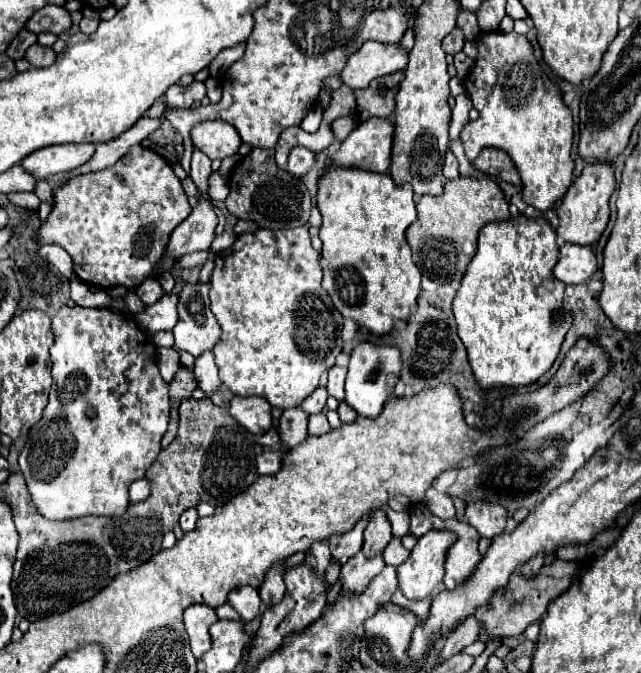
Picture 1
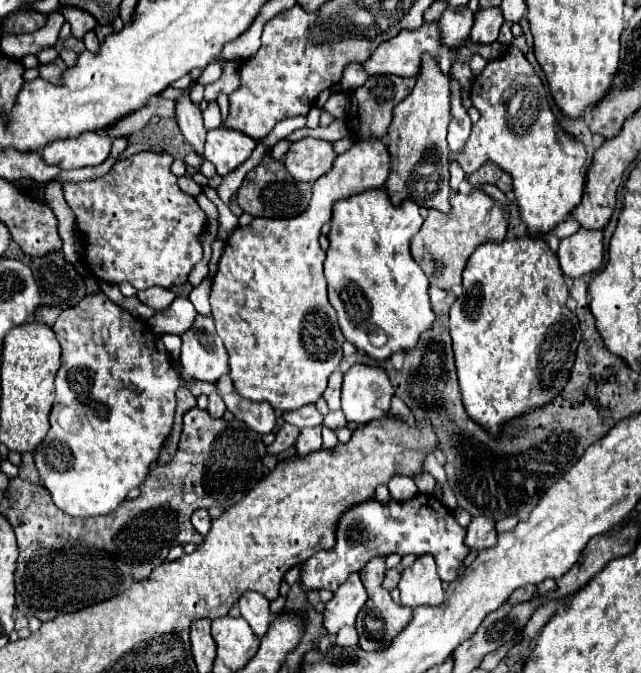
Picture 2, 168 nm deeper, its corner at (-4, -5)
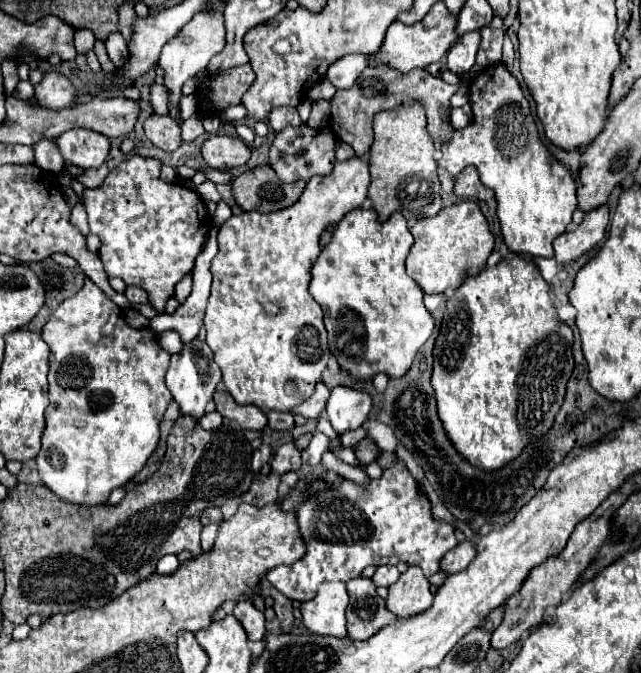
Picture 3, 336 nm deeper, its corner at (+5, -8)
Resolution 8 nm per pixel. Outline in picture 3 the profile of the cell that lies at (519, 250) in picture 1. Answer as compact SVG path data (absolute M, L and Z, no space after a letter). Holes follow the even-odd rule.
M514 256L512 260L502 260L492 268L484 268L478 276L466 278L462 282L462 286L454 292L454 298L448 298L448 308L444 312L440 334L434 344L434 370L432 370L432 386L434 386L436 406L438 406L438 418L442 418L442 428L446 430L446 436L450 438L454 450L458 450L458 454L462 454L462 458L466 458L470 464L474 464L482 470L500 470L502 466L506 466L514 458L518 458L530 442L534 442L536 438L546 434L552 428L554 418L564 402L566 382L574 368L572 340L574 340L572 330L564 322L560 322L556 316L556 308L550 298L548 282L540 276L540 272L536 270L536 266L530 260Z

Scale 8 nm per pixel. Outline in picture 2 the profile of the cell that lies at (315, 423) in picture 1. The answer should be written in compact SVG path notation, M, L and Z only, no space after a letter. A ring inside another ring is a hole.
M321 427L301 429L301 435L299 435L299 441L295 447L297 447L299 455L307 455L311 451L321 449Z

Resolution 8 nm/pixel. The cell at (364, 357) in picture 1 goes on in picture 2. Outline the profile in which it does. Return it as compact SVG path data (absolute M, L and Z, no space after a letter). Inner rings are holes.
M355 363L345 373L341 409L347 421L363 425L371 419L387 417L391 397L393 397L393 385L385 369Z

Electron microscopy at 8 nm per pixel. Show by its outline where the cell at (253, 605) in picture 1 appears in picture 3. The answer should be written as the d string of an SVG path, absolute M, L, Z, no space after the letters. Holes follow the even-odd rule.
M240 600L234 608L234 616L244 626L248 640L262 640L262 636L266 632L266 628L264 628L266 618L264 618L264 612L258 612L258 608L250 600Z

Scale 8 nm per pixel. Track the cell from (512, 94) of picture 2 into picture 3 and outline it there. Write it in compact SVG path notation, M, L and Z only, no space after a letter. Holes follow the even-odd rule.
M504 64L486 68L470 84L472 120L466 128L456 130L452 140L440 146L438 166L458 176L466 166L476 166L480 182L494 190L500 230L504 244L514 254L552 258L552 242L566 232L572 214L578 208L576 182L570 170L562 166L540 142L530 104L518 80Z

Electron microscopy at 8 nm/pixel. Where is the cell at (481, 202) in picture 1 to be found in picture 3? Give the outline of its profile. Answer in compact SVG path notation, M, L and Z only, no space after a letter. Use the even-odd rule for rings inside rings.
M470 200L442 208L434 218L416 222L410 232L414 236L414 244L406 258L406 274L416 280L426 294L444 294L456 290L466 276L474 276L484 268L494 248L494 236L488 230L488 222L478 204Z

